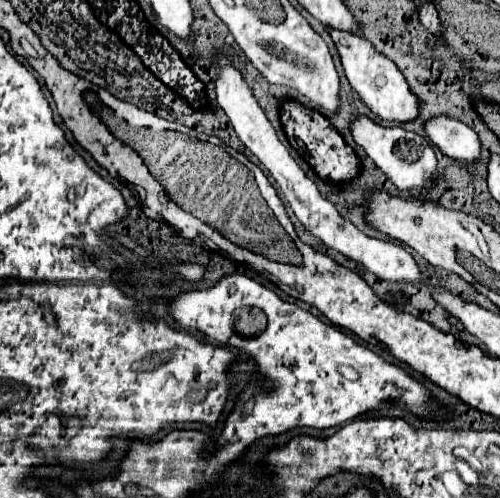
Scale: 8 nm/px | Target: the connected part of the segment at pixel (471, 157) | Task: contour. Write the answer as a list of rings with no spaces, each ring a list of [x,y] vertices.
[[[436,117],[426,123],[426,135],[444,155],[466,165],[476,165],[482,157],[482,143],[478,135],[462,121]]]

